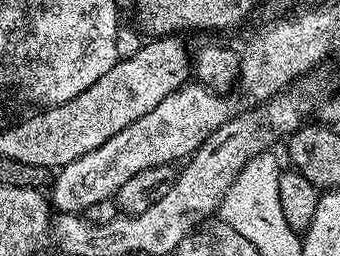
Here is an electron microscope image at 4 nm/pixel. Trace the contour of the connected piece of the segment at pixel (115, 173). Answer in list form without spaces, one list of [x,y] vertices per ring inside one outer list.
[[[194,80],[187,82],[185,86],[176,88],[176,92],[172,92],[172,96],[164,96],[164,100],[160,100],[160,104],[156,104],[156,108],[152,108],[152,112],[148,112],[148,116],[140,116],[140,120],[136,120],[136,124],[128,124],[128,128],[116,132],[116,136],[112,136],[112,140],[100,144],[100,148],[80,156],[80,160],[72,160],[72,164],[61,167],[52,178],[53,209],[64,214],[81,215],[92,208],[94,204],[106,199],[113,199],[118,190],[124,188],[124,184],[128,184],[128,180],[132,180],[132,176],[136,176],[136,172],[177,163],[177,158],[189,159],[190,155],[195,154],[200,148],[200,144],[204,144],[204,140],[208,140],[208,136],[212,136],[212,132],[216,132],[216,128],[223,126],[232,117],[229,104],[222,98],[225,97],[219,91],[203,86]]]

